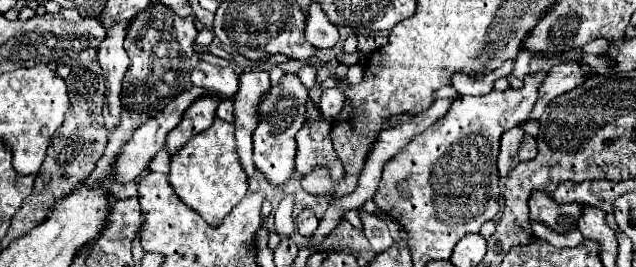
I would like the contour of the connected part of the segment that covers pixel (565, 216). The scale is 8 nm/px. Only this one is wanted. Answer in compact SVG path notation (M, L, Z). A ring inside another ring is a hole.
M533 193L529 197L529 217L545 223L557 233L569 233L577 227L583 215L583 203L557 203L547 193Z

